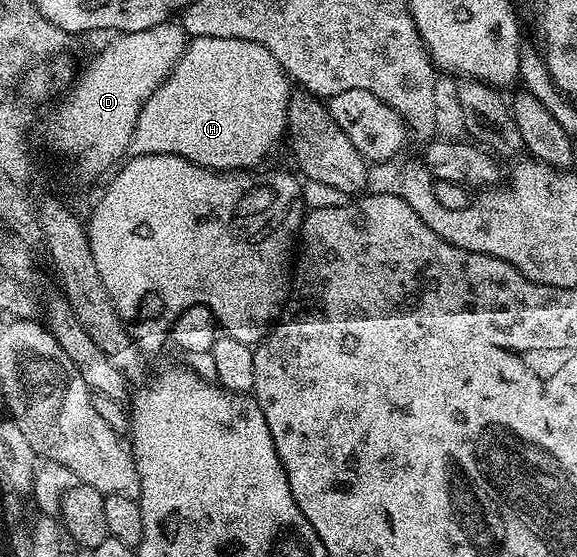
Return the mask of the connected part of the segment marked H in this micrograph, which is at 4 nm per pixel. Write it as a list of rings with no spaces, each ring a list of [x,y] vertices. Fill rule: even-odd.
[[[200,37],[190,39],[172,73],[148,97],[136,129],[132,133],[129,154],[179,155],[201,167],[213,171],[245,171],[259,166],[258,162],[278,143],[278,138],[288,131],[286,110],[292,98],[291,80],[285,71],[264,49],[264,45],[229,39],[228,37]]]

